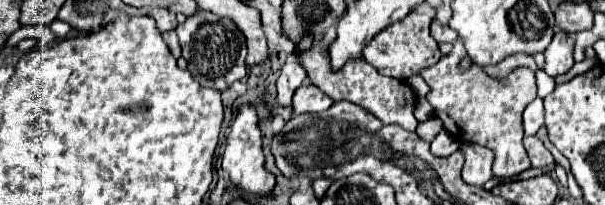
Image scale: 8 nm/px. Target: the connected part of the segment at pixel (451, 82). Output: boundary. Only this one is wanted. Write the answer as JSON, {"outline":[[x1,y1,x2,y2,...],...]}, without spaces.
{"outline":[[457,38,453,42,453,50,447,56,443,56,437,64,421,70,423,80,431,88,427,94,427,100,433,106,435,116,443,122,443,128,449,130,449,134,453,134,455,138,459,138,459,142,475,142,475,144,481,144,481,146,487,146,489,150,493,150,493,154,495,154,493,176,499,176,499,178,517,176,531,167,528,154,523,148,523,110,527,108,529,102,533,102,537,98,535,74,529,68,515,68,505,78,491,78,475,62,471,62,471,66,467,70,461,70,459,64,465,56,467,56,467,50,463,46,463,40]]}

